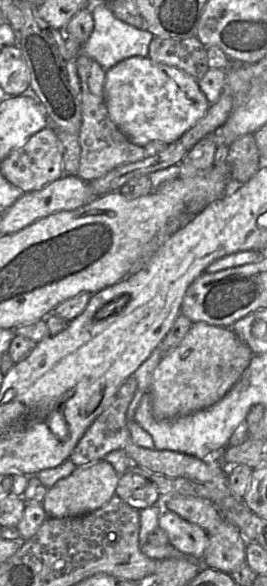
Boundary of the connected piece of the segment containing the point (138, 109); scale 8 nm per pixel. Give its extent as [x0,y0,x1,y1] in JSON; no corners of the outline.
[104,56,210,147]

